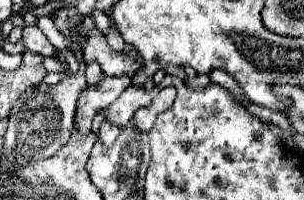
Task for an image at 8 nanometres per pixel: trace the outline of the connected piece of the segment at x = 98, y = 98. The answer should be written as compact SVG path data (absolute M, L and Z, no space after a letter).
M105 74L97 84L87 84L87 88L79 94L79 100L77 100L77 114L73 120L77 130L81 134L89 134L91 120L97 114L97 110L103 106L109 106L129 84L131 84L129 78L109 78Z

